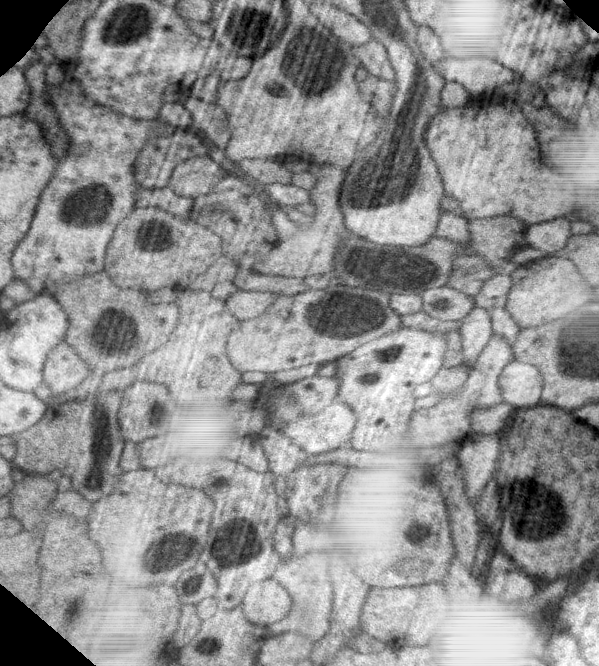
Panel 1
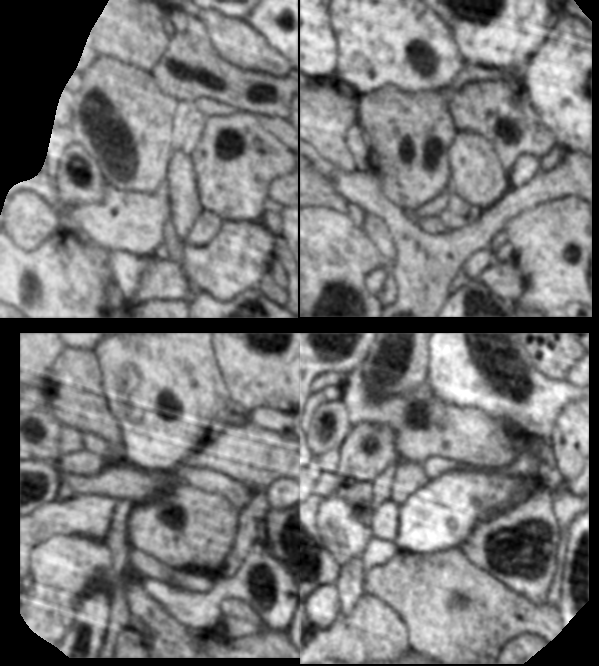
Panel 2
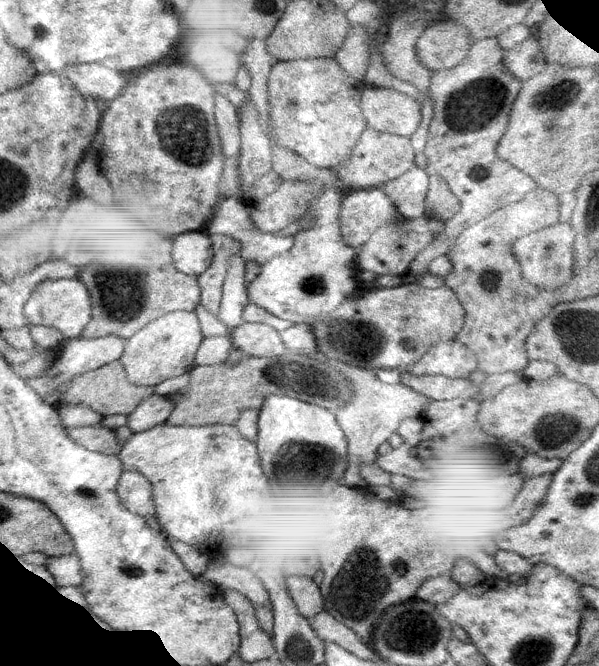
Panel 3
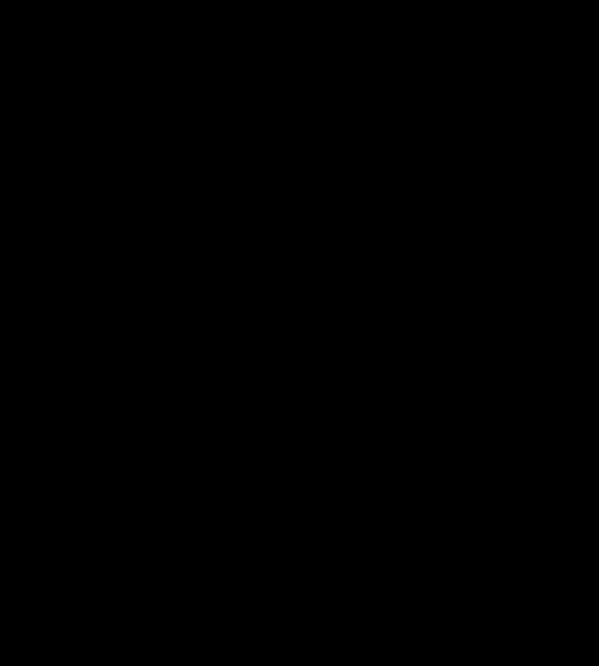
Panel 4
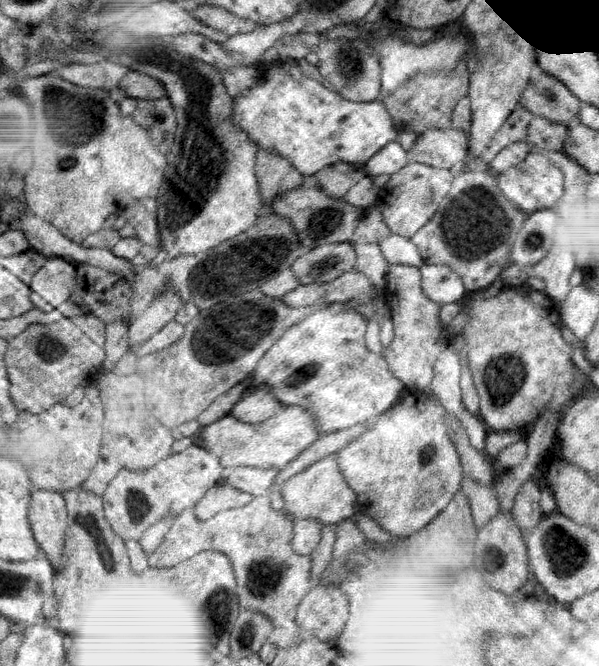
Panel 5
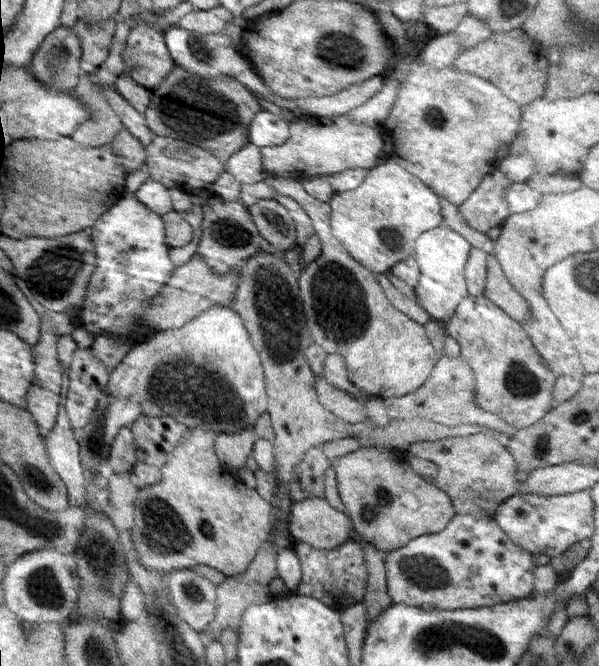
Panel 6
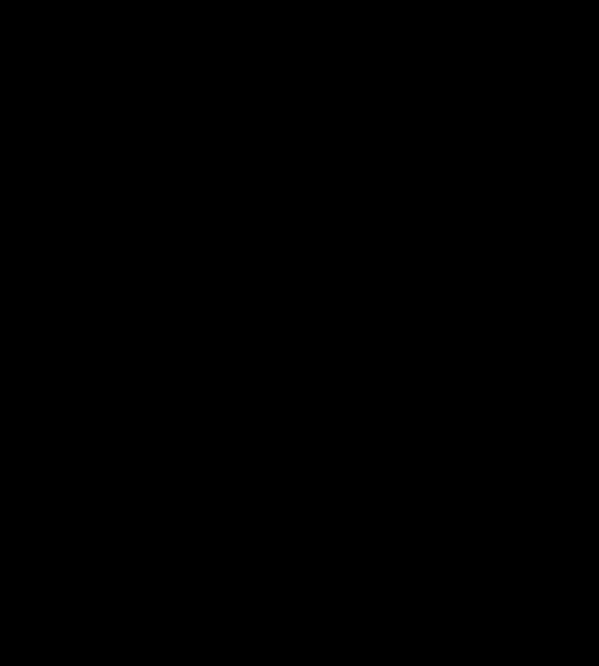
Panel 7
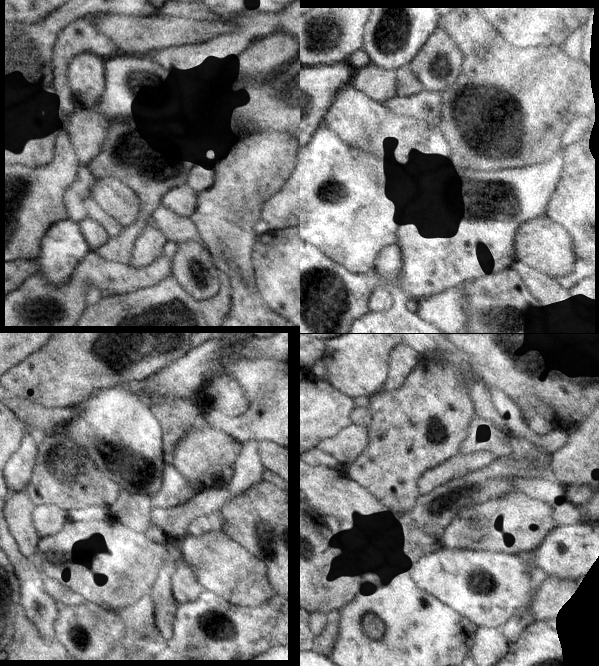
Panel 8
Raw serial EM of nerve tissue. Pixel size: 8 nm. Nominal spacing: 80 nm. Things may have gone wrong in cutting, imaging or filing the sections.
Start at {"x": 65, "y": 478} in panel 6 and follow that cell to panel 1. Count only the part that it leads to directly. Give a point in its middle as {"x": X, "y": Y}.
{"x": 437, "y": 14}

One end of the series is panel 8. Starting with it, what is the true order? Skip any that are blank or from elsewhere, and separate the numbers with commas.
8, 2, 6, 5, 1, 3

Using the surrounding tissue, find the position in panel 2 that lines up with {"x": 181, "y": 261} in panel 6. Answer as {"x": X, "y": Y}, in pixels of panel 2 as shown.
{"x": 429, "y": 459}

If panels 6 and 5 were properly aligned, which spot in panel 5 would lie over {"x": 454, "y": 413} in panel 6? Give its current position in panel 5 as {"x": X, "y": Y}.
{"x": 119, "y": 437}

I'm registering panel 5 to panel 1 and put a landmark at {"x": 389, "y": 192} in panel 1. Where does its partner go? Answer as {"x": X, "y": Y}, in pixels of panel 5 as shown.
{"x": 208, "y": 193}

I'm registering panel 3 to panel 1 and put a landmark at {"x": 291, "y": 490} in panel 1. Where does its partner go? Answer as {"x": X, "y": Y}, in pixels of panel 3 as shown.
{"x": 407, "y": 155}

